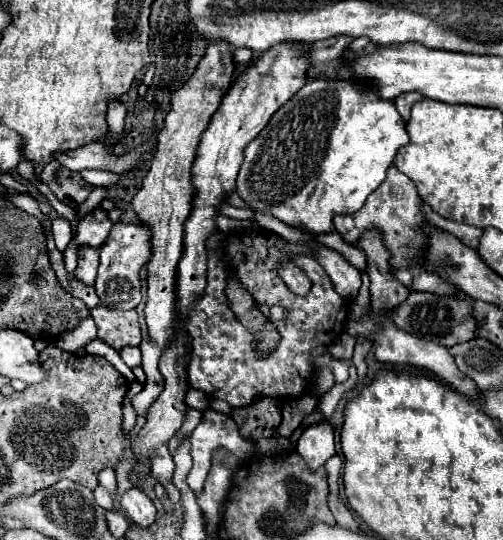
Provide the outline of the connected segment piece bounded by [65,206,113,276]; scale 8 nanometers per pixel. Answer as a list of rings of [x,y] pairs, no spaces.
[[[95,208],[91,214],[85,214],[81,220],[79,220],[79,226],[77,226],[77,236],[75,240],[67,246],[65,250],[65,270],[69,276],[73,276],[73,270],[75,270],[75,262],[77,262],[77,250],[79,246],[87,244],[91,248],[99,248],[109,232],[113,228],[113,222],[109,220],[107,212],[103,208]]]

